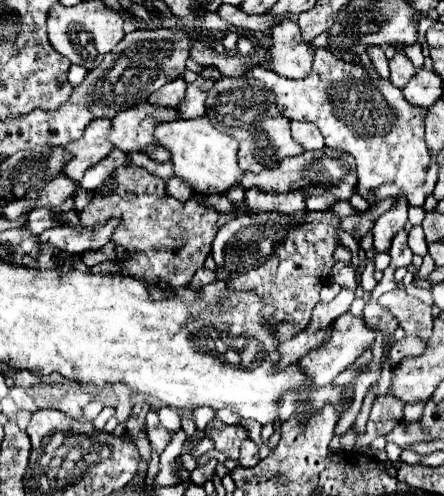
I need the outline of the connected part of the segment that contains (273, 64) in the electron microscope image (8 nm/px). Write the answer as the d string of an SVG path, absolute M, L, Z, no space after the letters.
M284 20L270 30L274 46L268 50L264 68L274 70L286 78L304 78L312 68L314 46L300 34L300 26L294 20Z

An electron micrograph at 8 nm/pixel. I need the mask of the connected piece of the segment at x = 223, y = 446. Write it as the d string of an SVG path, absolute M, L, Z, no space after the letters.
M214 418L206 426L206 436L214 440L216 450L220 450L228 460L238 460L240 444L248 438L248 432L244 426L228 426Z

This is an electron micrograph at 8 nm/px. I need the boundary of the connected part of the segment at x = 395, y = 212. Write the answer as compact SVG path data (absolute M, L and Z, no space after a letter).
M398 198L396 204L386 214L382 214L370 228L370 234L374 238L374 252L388 252L392 238L404 228L406 222L408 222L408 202L406 198Z

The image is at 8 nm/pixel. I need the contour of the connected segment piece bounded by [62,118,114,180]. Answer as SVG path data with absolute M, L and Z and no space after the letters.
M108 118L92 120L92 124L88 124L88 128L84 130L84 136L66 146L66 150L74 154L74 160L70 160L62 170L68 178L82 180L88 168L96 166L114 150L112 142L108 140L108 130L110 130Z

